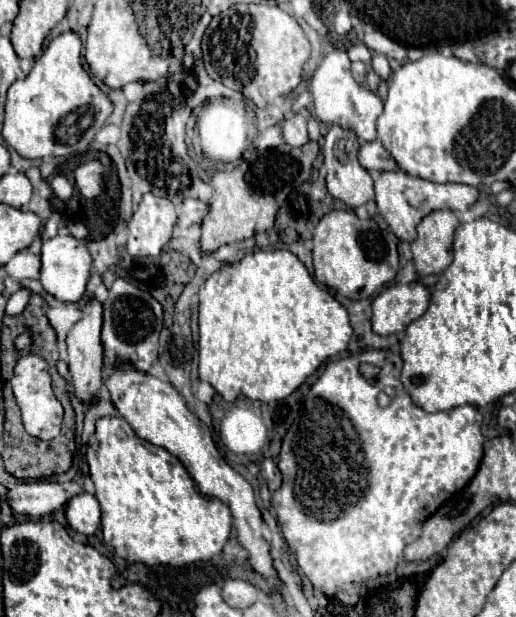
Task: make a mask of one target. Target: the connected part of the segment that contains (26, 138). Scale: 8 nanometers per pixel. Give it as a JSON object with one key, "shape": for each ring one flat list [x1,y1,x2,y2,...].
{"shape":[[76,33,58,35,34,63,28,77,10,85,2,137,22,157,44,159,84,153,112,113,112,103,82,67,80,47,82,43]]}

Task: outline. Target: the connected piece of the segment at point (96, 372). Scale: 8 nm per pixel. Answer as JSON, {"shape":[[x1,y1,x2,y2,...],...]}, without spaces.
{"shape":[[88,299,82,307,82,319,68,331,66,345,68,345,68,369,72,375,74,383,74,393,78,399,92,399,98,395,102,387,102,341,100,341,100,331,102,331,102,303,96,299]]}

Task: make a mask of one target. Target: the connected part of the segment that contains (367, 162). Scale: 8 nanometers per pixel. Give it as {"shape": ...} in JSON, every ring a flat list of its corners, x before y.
{"shape":[[370,141,370,143,362,143,358,149,358,161,364,169,368,169,370,173,380,173,380,171,394,171,398,169,396,161,392,159,392,155,382,147,380,141]]}

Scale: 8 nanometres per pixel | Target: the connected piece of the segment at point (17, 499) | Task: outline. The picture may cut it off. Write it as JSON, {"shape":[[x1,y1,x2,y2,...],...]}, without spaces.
{"shape":[[54,481,16,483,8,491,8,505,28,517,44,517,68,501,64,489]]}

